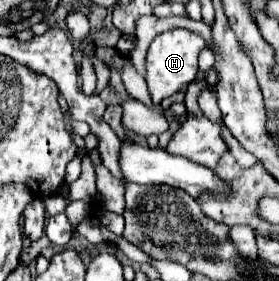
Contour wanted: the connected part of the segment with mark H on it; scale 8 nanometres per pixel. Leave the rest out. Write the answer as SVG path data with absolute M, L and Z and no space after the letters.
M173 28L167 30L163 34L159 34L147 52L147 86L149 86L149 94L153 98L155 104L159 104L163 98L183 90L189 82L195 80L197 76L197 58L201 54L201 50L207 48L205 38L201 38L199 34L185 30L185 28Z

